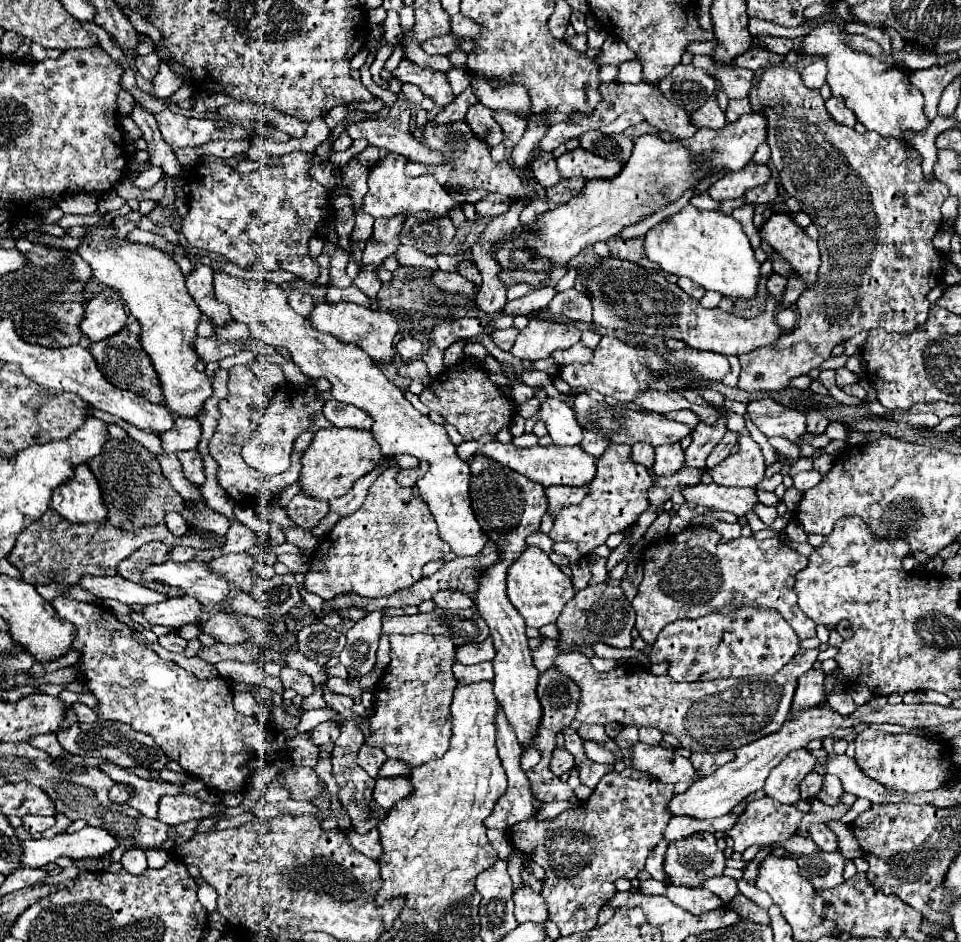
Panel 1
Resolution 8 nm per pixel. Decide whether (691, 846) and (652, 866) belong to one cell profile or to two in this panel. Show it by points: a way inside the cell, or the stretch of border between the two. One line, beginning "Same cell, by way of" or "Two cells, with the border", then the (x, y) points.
Two cells, with the border (666, 876), (664, 870), (664, 860), (669, 846), (669, 842)

